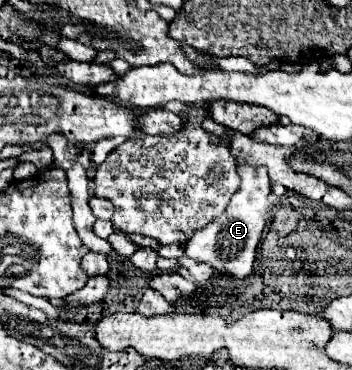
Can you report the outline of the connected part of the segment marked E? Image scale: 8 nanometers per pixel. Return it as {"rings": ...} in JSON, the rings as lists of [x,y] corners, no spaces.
{"rings":[[[241,164],[237,168],[237,174],[241,178],[241,188],[231,198],[227,210],[223,212],[223,216],[217,216],[211,224],[191,236],[191,240],[185,244],[185,254],[199,262],[207,262],[221,272],[227,272],[233,278],[245,278],[253,270],[255,250],[261,240],[263,226],[267,224],[267,212],[271,208],[267,196],[271,192],[271,182],[267,176],[267,168],[261,166]]]}

